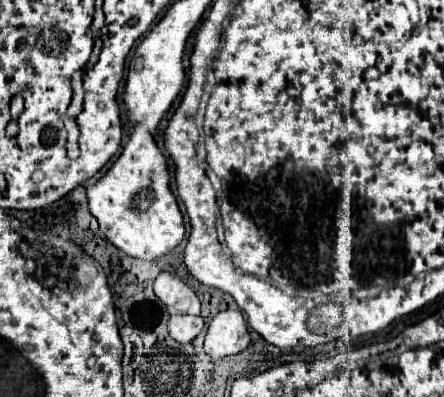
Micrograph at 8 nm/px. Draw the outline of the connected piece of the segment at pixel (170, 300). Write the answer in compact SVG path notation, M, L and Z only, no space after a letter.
M162 272L154 280L154 294L166 306L166 312L170 316L174 314L198 316L200 314L200 300L196 298L194 290L188 288L180 278L168 272Z

